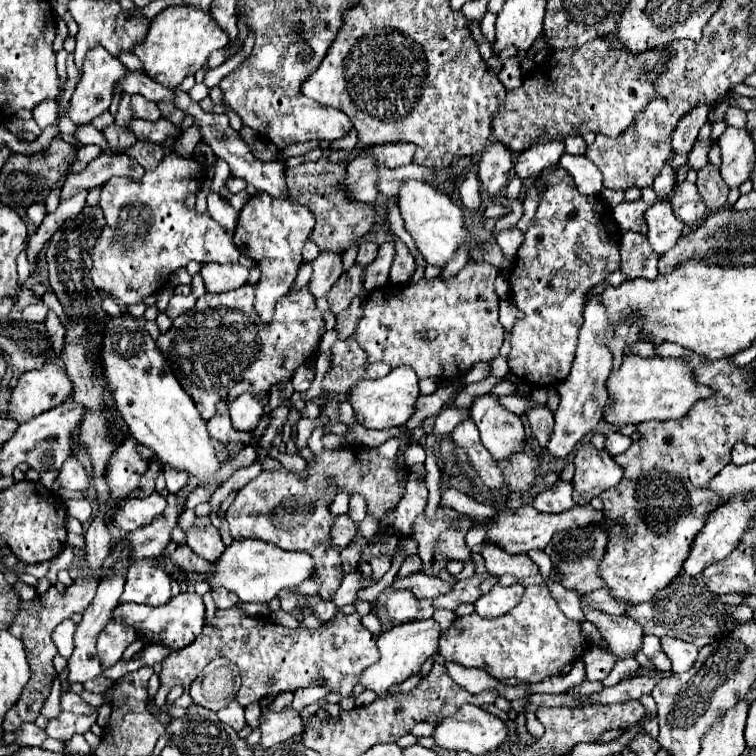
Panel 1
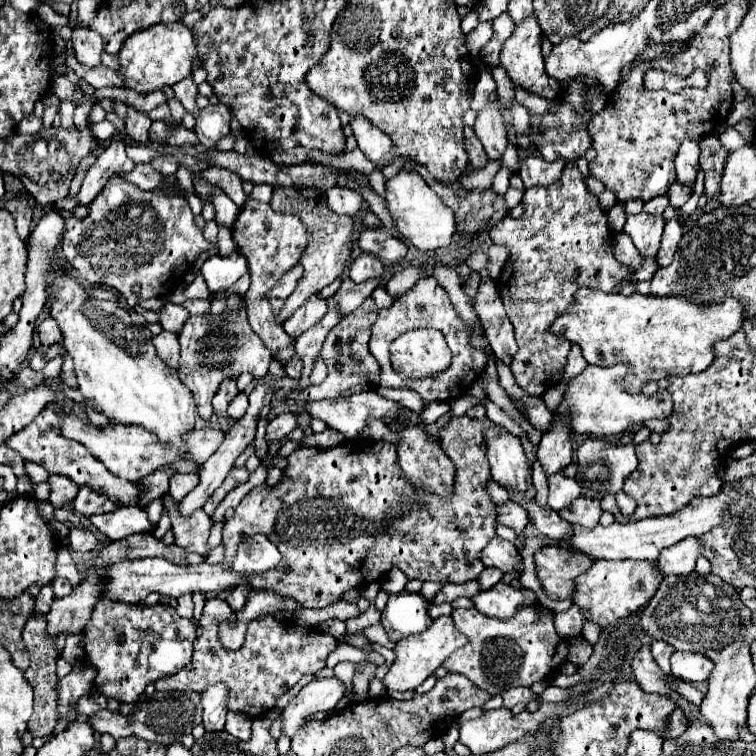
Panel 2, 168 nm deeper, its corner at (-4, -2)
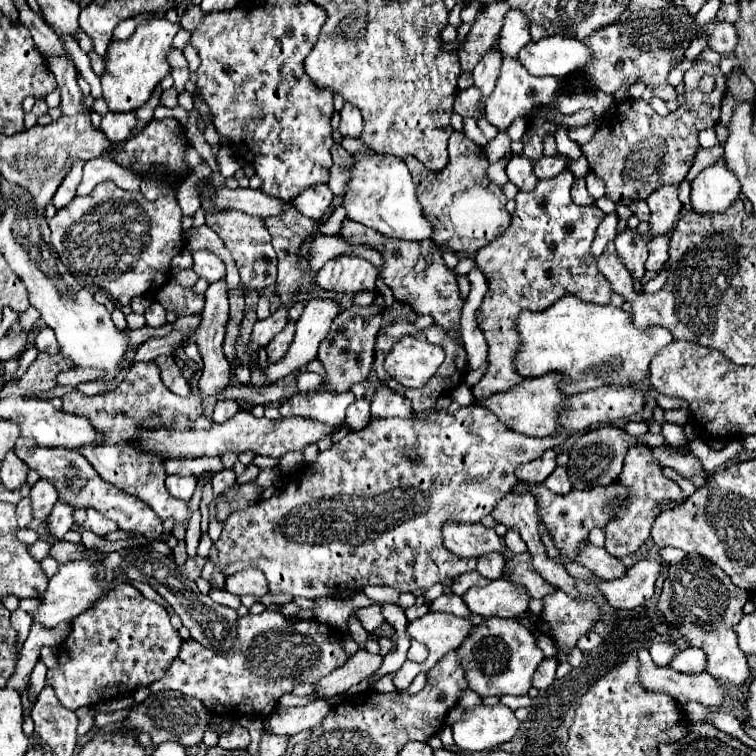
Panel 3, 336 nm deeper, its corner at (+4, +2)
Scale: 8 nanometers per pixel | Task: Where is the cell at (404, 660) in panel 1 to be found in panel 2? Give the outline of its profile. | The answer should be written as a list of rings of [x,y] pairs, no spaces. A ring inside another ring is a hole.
[[[440,616],[436,618],[424,632],[420,634],[414,634],[414,636],[408,636],[408,638],[402,638],[396,642],[396,648],[394,648],[394,654],[396,654],[396,660],[394,664],[390,666],[388,674],[382,678],[382,684],[386,690],[414,690],[416,686],[420,686],[456,648],[464,646],[466,640],[460,632],[454,630],[454,624],[452,624],[452,618],[450,616]]]

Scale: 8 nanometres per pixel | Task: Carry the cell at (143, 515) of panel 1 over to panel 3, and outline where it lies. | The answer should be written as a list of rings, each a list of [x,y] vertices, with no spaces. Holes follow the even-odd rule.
[[[88,508],[88,510],[86,510],[86,514],[88,514],[88,518],[80,524],[84,530],[92,530],[92,532],[94,532],[94,534],[98,534],[98,536],[106,536],[108,532],[118,530],[118,528],[116,528],[116,524],[114,524],[112,520],[106,520],[104,516],[100,516],[100,512],[96,512],[96,510]]]

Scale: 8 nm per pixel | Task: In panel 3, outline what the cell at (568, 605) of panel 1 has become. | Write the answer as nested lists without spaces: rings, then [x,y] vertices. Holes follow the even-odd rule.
[[[588,632],[588,634],[584,634],[584,636],[578,640],[578,648],[580,648],[582,652],[588,652],[588,650],[594,650],[596,646],[600,646],[600,642],[602,642],[602,638],[600,638],[596,632]]]

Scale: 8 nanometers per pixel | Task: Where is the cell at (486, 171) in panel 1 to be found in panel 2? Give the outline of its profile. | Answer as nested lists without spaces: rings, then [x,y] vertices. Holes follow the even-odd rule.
[[[492,102],[486,110],[478,112],[474,130],[488,154],[488,160],[500,160],[508,140],[506,140],[506,124],[498,108],[498,102]]]

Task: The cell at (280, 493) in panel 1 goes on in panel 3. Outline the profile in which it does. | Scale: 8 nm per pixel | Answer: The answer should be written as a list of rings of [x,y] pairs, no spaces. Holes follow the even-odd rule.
[[[602,386],[596,390],[588,390],[576,396],[568,396],[564,400],[564,408],[560,412],[560,424],[562,424],[562,432],[558,432],[556,436],[546,436],[546,438],[530,438],[530,436],[520,436],[518,432],[508,430],[490,410],[486,408],[478,408],[478,406],[466,406],[460,408],[454,416],[448,414],[446,410],[430,410],[422,416],[412,416],[412,418],[384,418],[384,420],[374,420],[372,424],[368,424],[364,430],[360,432],[350,432],[346,434],[338,444],[334,444],[332,448],[328,448],[326,452],[318,454],[318,460],[298,478],[288,480],[286,488],[278,494],[272,496],[270,500],[262,500],[260,504],[242,510],[242,512],[234,512],[228,516],[228,520],[224,522],[222,528],[222,536],[216,542],[218,554],[220,554],[220,570],[224,576],[232,576],[244,568],[258,568],[264,572],[268,584],[270,584],[270,594],[290,594],[290,596],[302,596],[302,598],[320,598],[320,596],[338,596],[344,590],[362,590],[364,586],[390,586],[396,588],[398,592],[414,592],[418,588],[428,590],[430,586],[444,582],[446,578],[456,578],[464,572],[476,570],[476,558],[460,558],[456,554],[452,554],[450,550],[444,548],[442,544],[442,524],[446,520],[460,520],[460,522],[480,522],[480,518],[484,518],[486,514],[492,512],[492,508],[496,508],[496,500],[500,500],[500,496],[504,496],[504,492],[510,492],[512,486],[516,484],[516,476],[514,470],[520,464],[532,462],[536,458],[540,458],[546,450],[550,448],[558,448],[560,444],[564,444],[566,438],[596,426],[596,424],[604,424],[604,422],[612,422],[612,420],[622,420],[622,418],[630,418],[638,412],[644,410],[646,404],[646,394],[634,386]],[[408,452],[416,452],[418,454],[418,464],[414,464],[408,458]]]

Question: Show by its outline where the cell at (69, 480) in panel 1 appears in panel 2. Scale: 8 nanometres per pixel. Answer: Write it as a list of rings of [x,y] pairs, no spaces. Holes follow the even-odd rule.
[[[50,476],[48,478],[50,484],[50,502],[54,508],[70,502],[76,498],[76,492],[80,490],[80,486],[72,484],[72,480],[68,480],[68,476]]]

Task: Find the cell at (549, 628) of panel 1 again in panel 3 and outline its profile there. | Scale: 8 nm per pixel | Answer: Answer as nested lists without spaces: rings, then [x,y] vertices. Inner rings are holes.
[[[488,618],[482,626],[474,626],[472,634],[456,650],[466,672],[468,686],[480,696],[522,696],[532,686],[532,674],[544,660],[532,632],[510,618]]]

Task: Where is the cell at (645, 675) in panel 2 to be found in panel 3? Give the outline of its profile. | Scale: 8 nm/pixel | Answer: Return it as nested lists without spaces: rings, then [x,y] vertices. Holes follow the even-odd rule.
[[[646,648],[638,652],[640,660],[640,682],[646,690],[666,692],[674,696],[678,702],[700,702],[706,708],[718,708],[730,698],[730,690],[726,690],[716,678],[702,674],[682,674],[672,668],[656,666]]]

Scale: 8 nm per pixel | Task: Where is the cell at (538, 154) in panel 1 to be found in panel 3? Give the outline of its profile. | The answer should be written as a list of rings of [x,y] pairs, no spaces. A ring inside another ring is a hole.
[[[512,154],[506,172],[508,172],[510,182],[516,184],[518,190],[526,192],[526,190],[536,188],[536,184],[538,184],[538,180],[536,180],[536,176],[532,172],[532,162],[528,158],[524,158],[522,154]]]

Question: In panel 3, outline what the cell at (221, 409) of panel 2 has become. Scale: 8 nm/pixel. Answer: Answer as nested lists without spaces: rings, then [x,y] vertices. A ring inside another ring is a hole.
[[[226,280],[212,282],[210,288],[206,290],[206,306],[204,306],[204,312],[202,312],[200,328],[190,338],[198,346],[198,352],[200,352],[202,362],[204,362],[204,370],[202,370],[202,376],[200,376],[200,382],[198,382],[198,388],[204,396],[218,396],[224,390],[224,386],[230,382],[230,370],[232,368],[230,368],[226,356],[222,354],[222,342],[224,342],[228,318],[230,316],[228,316],[228,286],[226,286]]]

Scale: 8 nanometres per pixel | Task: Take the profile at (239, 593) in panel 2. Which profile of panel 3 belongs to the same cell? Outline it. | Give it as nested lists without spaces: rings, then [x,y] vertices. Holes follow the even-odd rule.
[[[248,568],[244,572],[236,572],[236,574],[228,576],[226,590],[236,596],[246,596],[246,594],[264,596],[264,594],[268,594],[268,582],[260,570]]]

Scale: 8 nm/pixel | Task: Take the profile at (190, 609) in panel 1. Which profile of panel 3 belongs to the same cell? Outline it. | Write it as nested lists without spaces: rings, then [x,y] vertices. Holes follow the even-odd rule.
[[[118,584],[114,590],[100,600],[100,604],[94,604],[88,608],[88,612],[80,614],[76,620],[72,620],[72,632],[68,634],[68,640],[56,648],[58,654],[58,666],[50,668],[46,674],[46,684],[54,688],[56,698],[60,704],[64,704],[68,710],[78,710],[82,706],[96,706],[96,696],[100,698],[116,698],[124,696],[130,690],[138,686],[150,686],[154,680],[160,680],[172,660],[180,652],[182,638],[170,624],[168,612],[144,598],[134,586],[130,584]]]

